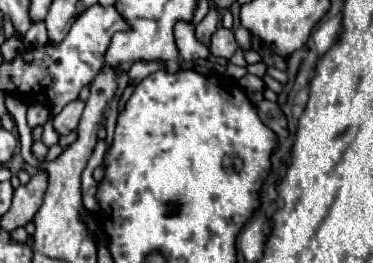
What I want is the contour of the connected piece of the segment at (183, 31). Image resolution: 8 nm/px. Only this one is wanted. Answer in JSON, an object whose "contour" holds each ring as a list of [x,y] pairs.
{"contour":[[[178,22],[174,26],[174,36],[176,36],[176,46],[180,50],[180,56],[186,62],[196,62],[210,56],[208,48],[194,36],[194,24]]]}

